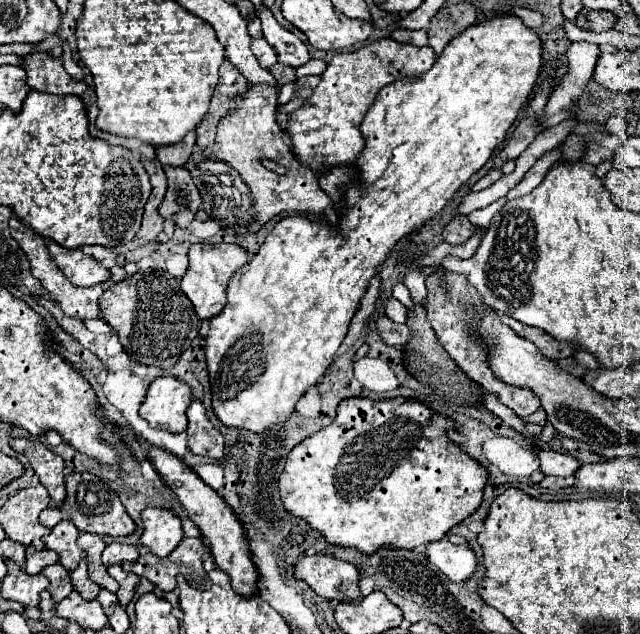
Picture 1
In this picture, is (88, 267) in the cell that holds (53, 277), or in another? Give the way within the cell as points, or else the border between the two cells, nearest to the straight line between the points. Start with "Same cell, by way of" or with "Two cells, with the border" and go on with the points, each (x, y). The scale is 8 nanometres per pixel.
Two cells, with the border (48, 250), (54, 263), (57, 264), (59, 270), (71, 281), (73, 286), (96, 286), (101, 282), (109, 280), (110, 270)

